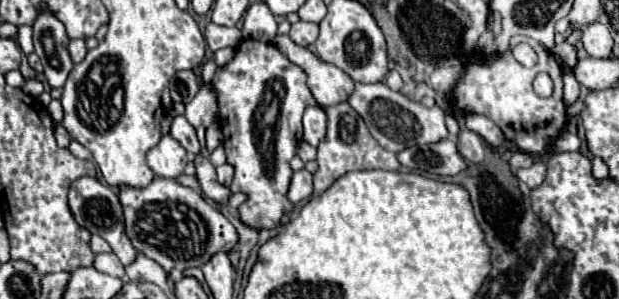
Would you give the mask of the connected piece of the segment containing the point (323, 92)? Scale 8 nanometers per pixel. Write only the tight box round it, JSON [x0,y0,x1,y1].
[273,36,353,106]

